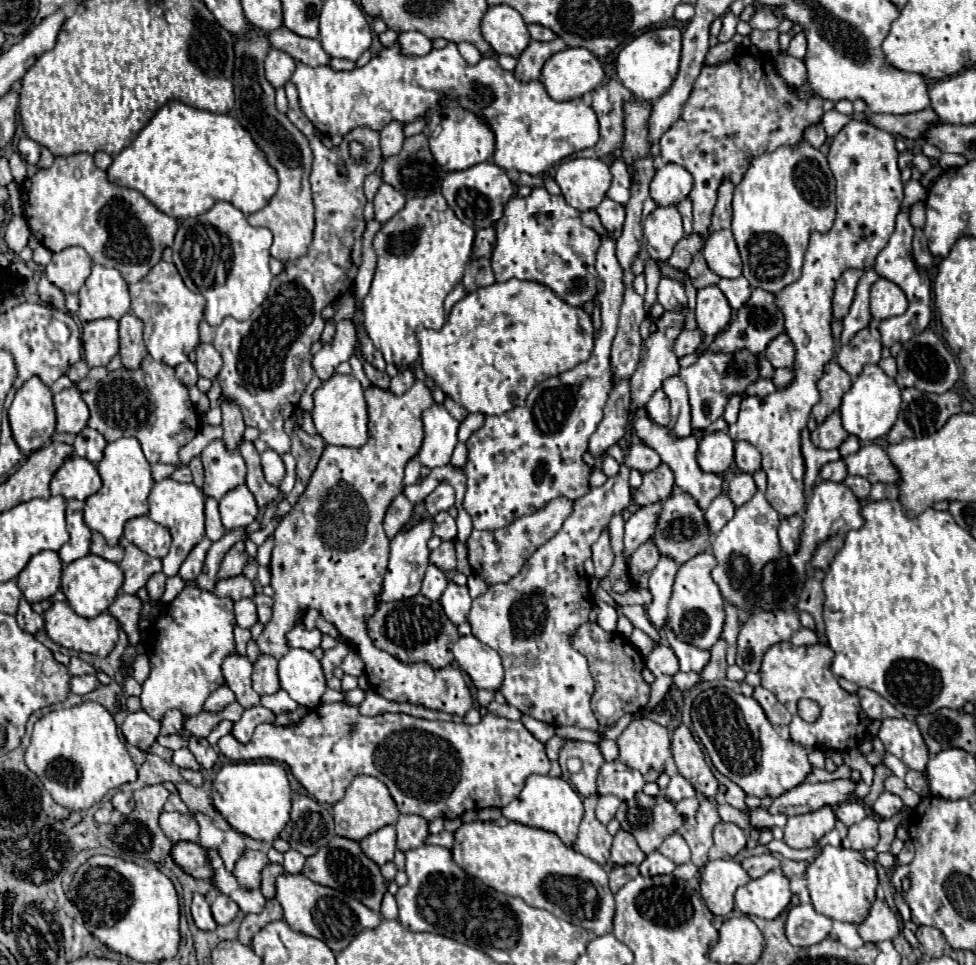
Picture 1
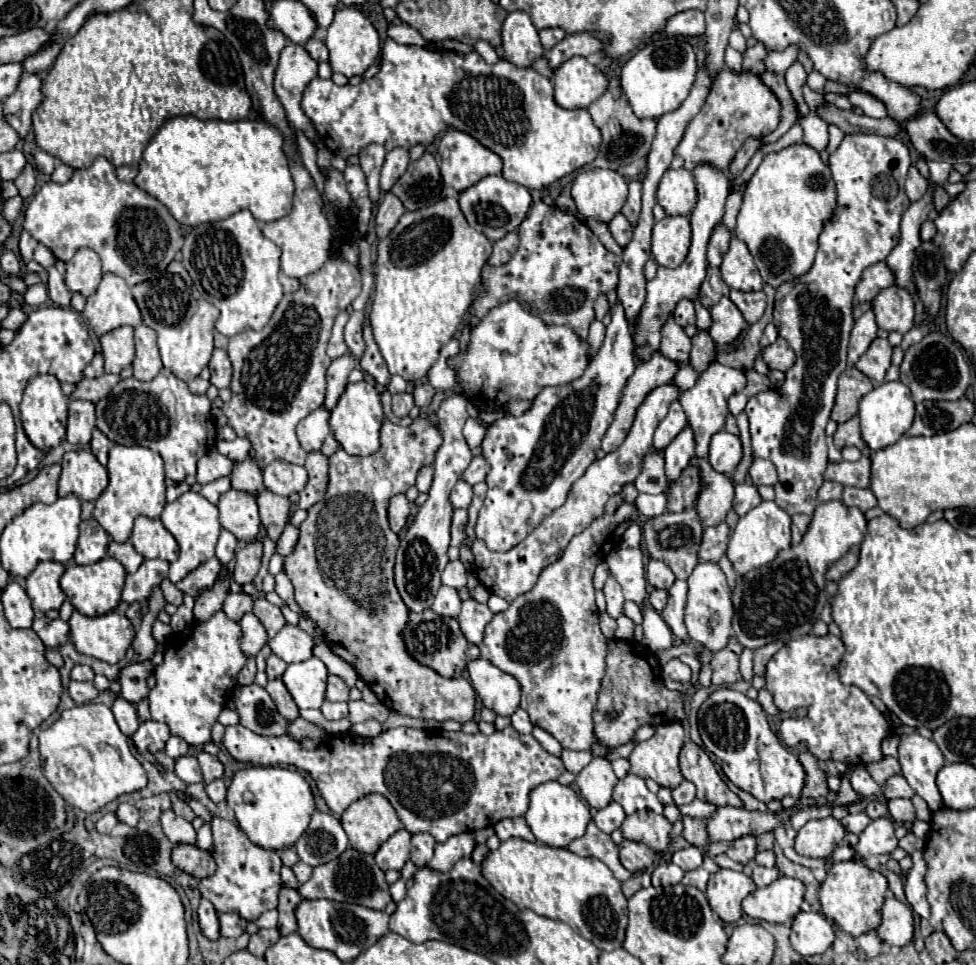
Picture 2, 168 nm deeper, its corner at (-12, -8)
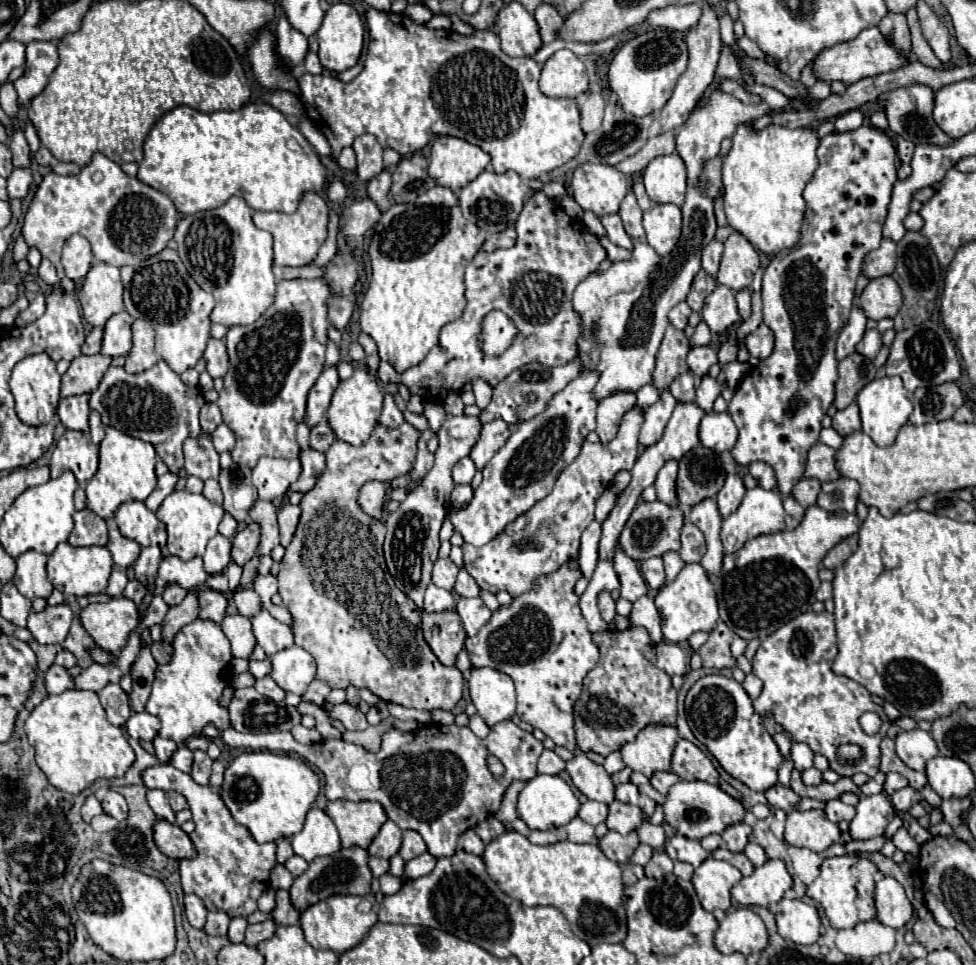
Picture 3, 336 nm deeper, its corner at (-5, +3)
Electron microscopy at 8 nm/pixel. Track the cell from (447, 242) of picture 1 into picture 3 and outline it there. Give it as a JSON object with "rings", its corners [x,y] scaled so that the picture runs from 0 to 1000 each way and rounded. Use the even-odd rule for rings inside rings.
{"rings":[[[452,192],[423,210],[403,210],[392,221],[378,254],[380,291],[368,316],[370,343],[386,355],[390,374],[413,387],[438,370],[448,358],[452,339],[476,320],[476,275],[497,248],[499,241],[472,223],[468,202]],[[442,248],[450,250],[442,256]]]}

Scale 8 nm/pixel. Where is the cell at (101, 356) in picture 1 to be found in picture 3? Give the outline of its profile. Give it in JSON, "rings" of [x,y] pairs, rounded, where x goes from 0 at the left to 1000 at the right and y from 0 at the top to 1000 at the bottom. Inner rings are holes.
{"rings":[[[124,322],[116,326],[108,335],[108,345],[106,345],[106,368],[112,370],[122,370],[130,368],[134,362],[134,335],[136,328],[130,322]]]}

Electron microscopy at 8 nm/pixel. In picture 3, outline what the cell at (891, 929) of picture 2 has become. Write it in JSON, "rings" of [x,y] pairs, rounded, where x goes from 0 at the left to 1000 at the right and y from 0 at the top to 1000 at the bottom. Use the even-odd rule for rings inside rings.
{"rings":[[[905,909],[899,915],[897,938],[899,938],[899,954],[915,963],[927,961],[927,956],[935,950],[933,934],[929,932],[923,915],[917,913],[915,909]]]}

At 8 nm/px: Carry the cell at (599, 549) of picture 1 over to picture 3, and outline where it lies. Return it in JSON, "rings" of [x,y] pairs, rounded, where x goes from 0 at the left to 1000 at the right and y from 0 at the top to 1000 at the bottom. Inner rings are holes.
{"rings":[[[616,615],[616,619],[614,619],[612,623],[614,623],[614,633],[616,633],[616,639],[624,646],[624,644],[630,639],[630,623],[628,623],[626,615]]]}

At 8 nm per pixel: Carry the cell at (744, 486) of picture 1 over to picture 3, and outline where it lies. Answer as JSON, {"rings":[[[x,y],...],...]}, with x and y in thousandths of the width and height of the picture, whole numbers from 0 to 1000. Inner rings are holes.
{"rings":[[[745,492],[741,507],[735,511],[737,532],[741,536],[745,536],[747,532],[751,532],[759,523],[759,519],[763,515],[763,509],[765,507],[763,507],[763,503],[761,503],[761,498],[759,498],[757,492]]]}

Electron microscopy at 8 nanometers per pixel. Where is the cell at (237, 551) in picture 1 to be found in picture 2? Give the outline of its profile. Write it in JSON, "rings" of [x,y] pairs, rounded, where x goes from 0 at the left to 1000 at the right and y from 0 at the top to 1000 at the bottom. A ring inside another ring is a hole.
{"rings":[[[260,560],[260,562],[252,564],[252,568],[244,570],[244,574],[242,574],[242,589],[240,589],[238,599],[244,605],[258,603],[266,591],[266,580],[268,580],[268,562]]]}

